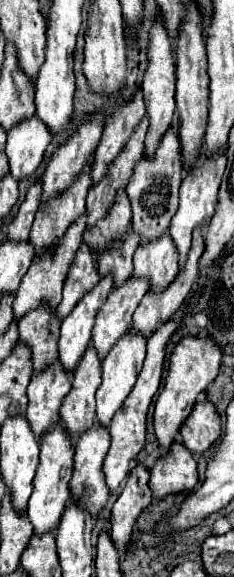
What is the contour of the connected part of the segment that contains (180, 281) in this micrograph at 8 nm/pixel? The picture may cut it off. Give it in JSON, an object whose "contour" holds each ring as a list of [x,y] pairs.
{"contour":[[[196,228],[192,234],[192,246],[188,252],[186,266],[178,272],[176,280],[168,284],[164,292],[152,292],[148,290],[142,298],[140,306],[134,312],[132,332],[140,332],[144,336],[150,336],[156,328],[160,328],[168,318],[182,306],[186,296],[190,294],[192,286],[198,280],[198,262],[204,252],[204,232],[202,228]]]}

